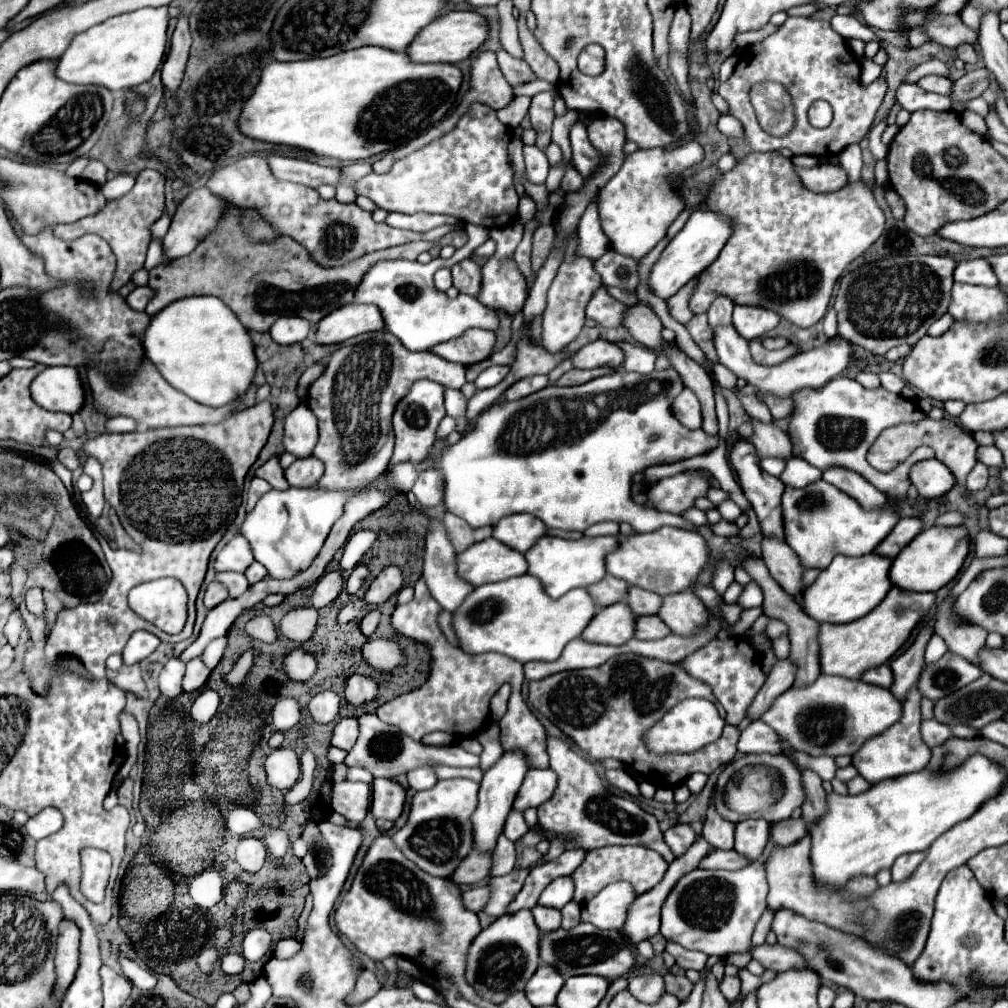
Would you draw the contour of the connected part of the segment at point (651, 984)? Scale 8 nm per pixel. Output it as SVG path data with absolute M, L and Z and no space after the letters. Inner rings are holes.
M658 974L652 976L630 976L630 986L634 998L638 998L644 1004L656 1004L660 996L664 994L664 978Z

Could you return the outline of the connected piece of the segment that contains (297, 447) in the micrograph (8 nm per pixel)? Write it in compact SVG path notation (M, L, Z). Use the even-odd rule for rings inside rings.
M304 402L298 404L288 416L284 424L284 450L294 454L296 458L306 458L312 454L318 442L318 422L312 410Z

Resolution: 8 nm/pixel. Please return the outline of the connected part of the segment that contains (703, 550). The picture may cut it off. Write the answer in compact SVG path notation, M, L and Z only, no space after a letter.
M660 528L648 534L620 536L620 546L616 552L608 554L606 568L612 572L612 576L626 580L630 586L668 596L692 588L708 560L710 548L698 532L682 528Z

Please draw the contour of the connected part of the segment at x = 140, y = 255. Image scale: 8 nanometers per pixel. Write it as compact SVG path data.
M142 170L136 176L136 184L128 194L108 202L104 206L104 210L100 210L94 216L88 216L88 218L73 224L56 225L54 235L70 241L82 236L82 234L92 232L92 234L100 234L104 240L120 240L120 248L112 248L114 256L118 260L118 272L112 280L112 292L116 292L126 282L132 280L132 274L136 270L140 270L144 266L146 250L150 244L150 226L162 216L162 212L164 212L164 176L158 170Z

